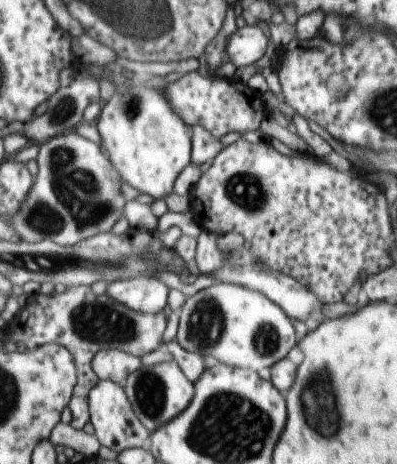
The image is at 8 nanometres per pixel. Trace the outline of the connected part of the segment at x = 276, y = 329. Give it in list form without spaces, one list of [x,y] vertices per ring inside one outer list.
[[[220,283],[206,289],[201,289],[187,298],[180,312],[177,339],[185,350],[202,354],[211,362],[231,365],[256,372],[261,368],[277,363],[287,350],[295,344],[293,324],[291,319],[274,301],[267,300],[263,293],[253,292],[241,285]]]

